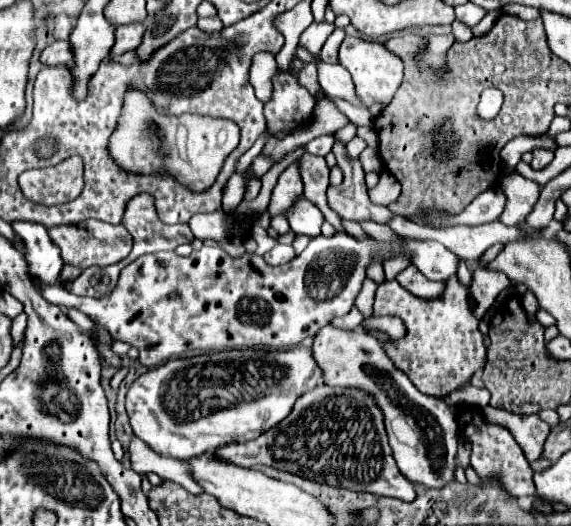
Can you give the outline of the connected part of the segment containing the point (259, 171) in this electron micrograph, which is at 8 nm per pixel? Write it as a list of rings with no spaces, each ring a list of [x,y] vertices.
[[[257,155],[257,157],[253,159],[253,163],[249,165],[251,173],[253,173],[253,175],[259,175],[259,177],[263,177],[263,175],[269,171],[269,167],[271,167],[271,161],[267,161],[267,159],[261,157],[261,155]]]

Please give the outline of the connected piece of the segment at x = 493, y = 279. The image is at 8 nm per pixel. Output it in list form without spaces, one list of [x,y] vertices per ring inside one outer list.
[[[477,267],[473,283],[469,287],[469,301],[471,301],[473,315],[477,319],[481,319],[485,315],[485,311],[493,305],[495,297],[505,287],[513,287],[513,281],[505,273],[493,271],[493,269],[479,269]]]

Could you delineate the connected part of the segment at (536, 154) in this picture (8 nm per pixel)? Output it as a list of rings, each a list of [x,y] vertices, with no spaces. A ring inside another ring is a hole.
[[[541,147],[533,149],[531,153],[533,153],[533,161],[531,161],[533,169],[543,169],[545,165],[549,165],[553,161],[553,155],[555,155],[551,149],[541,149]]]

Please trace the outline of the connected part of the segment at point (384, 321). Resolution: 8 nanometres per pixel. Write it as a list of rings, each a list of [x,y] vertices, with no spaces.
[[[375,317],[375,319],[369,319],[369,323],[363,323],[367,327],[375,327],[375,329],[381,329],[385,333],[389,333],[391,339],[399,339],[399,337],[405,337],[405,323],[399,319],[399,317]]]

